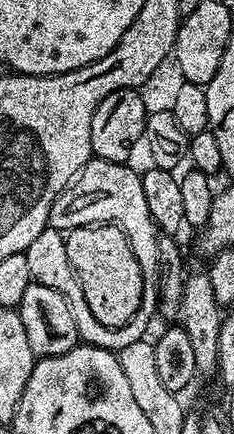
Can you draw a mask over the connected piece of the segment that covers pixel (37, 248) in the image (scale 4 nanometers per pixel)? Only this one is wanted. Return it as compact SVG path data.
M92 157L81 173L73 179L69 187L51 204L49 226L31 244L27 244L27 268L33 281L43 284L43 288L55 288L63 300L71 308L78 324L95 323L95 315L87 308L87 296L83 296L83 288L79 284L79 276L75 276L75 268L71 268L71 259L67 257L65 234L80 226L96 226L112 224L125 231L127 240L135 252L135 260L139 260L139 268L143 272L143 300L139 304L139 312L131 316L125 326L97 326L96 345L104 350L118 351L127 348L127 344L135 344L146 337L145 329L158 317L159 292L159 257L157 225L151 220L151 212L147 212L147 200L143 197L141 174L132 170L132 165L124 162L108 162L99 157Z

